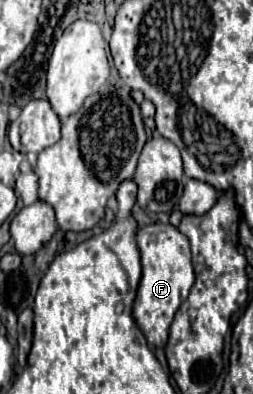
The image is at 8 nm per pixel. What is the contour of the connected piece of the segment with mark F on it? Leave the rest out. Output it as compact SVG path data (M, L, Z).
M151 224L139 230L137 244L141 250L143 276L137 290L137 302L133 306L133 318L141 326L151 346L163 346L169 338L173 316L179 310L181 302L189 296L189 290L195 282L189 240L171 224Z

